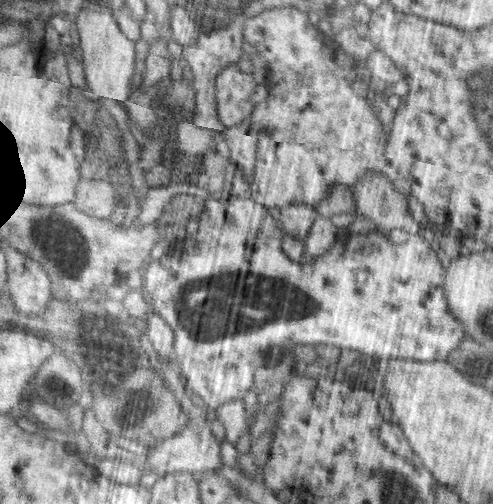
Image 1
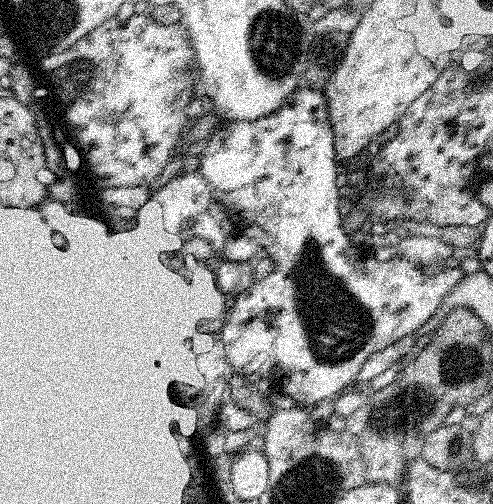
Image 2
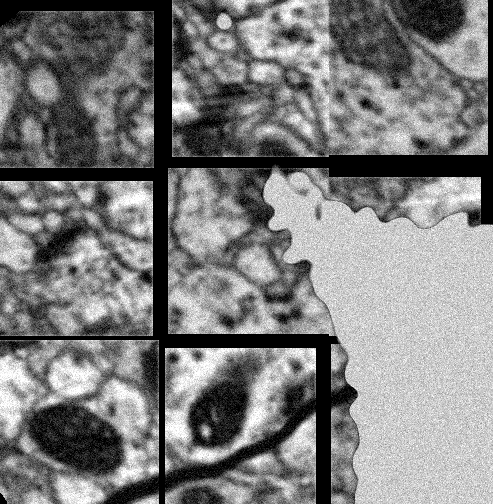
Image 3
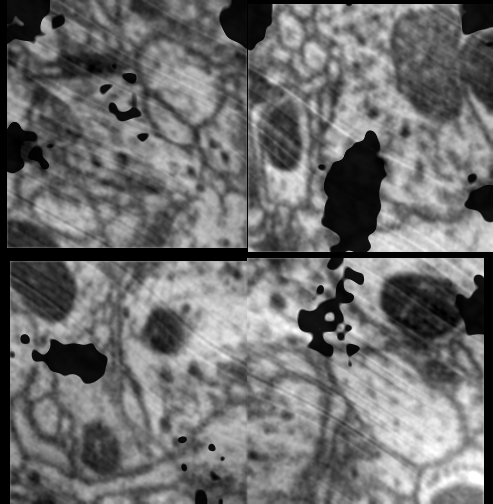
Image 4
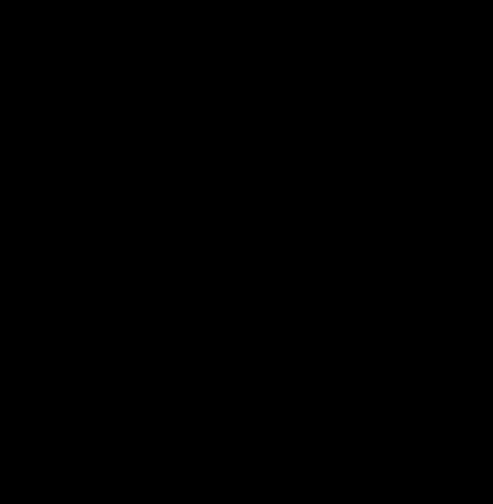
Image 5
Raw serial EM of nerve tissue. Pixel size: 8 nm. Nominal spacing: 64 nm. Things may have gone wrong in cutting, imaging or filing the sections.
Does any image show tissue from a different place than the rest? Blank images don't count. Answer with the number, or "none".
none

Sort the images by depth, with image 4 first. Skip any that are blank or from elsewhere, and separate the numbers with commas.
4, 3, 2, 1

